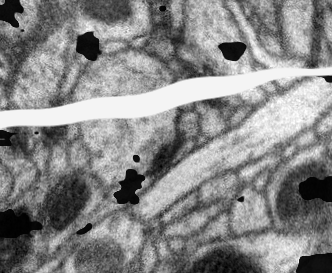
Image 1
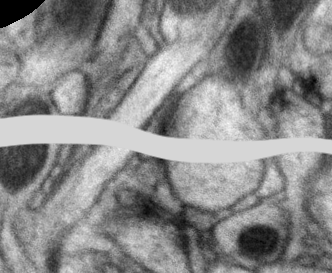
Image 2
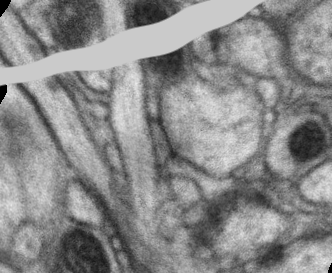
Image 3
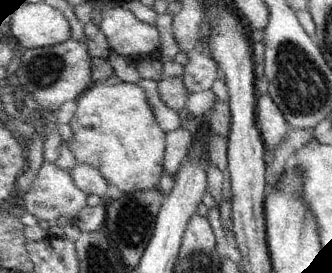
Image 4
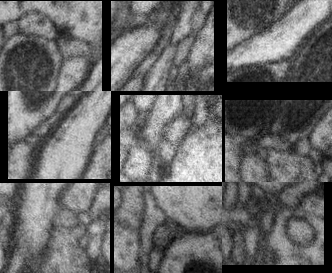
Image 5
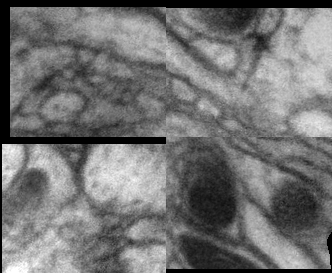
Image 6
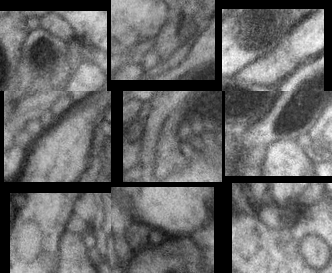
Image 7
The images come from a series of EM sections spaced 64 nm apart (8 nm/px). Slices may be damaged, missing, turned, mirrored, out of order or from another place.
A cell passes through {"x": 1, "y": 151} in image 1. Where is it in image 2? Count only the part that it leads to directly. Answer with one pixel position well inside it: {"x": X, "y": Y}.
{"x": 326, "y": 76}

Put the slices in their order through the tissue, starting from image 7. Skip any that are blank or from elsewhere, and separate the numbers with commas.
7, 6, 5, 4, 3, 2, 1

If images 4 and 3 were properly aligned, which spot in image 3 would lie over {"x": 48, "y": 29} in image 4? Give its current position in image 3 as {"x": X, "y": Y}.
{"x": 321, "y": 184}

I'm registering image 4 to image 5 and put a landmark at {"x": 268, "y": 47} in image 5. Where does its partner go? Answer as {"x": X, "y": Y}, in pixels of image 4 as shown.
{"x": 156, "y": 261}

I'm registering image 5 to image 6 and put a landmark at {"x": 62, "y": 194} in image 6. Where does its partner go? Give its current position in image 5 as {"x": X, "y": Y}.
{"x": 210, "y": 249}

